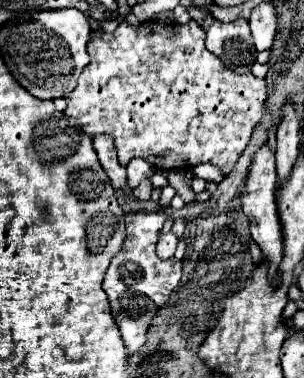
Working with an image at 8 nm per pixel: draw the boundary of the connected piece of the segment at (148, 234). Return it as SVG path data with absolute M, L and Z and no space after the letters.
M164 206L152 212L134 212L134 214L124 214L126 222L126 240L120 248L120 252L112 258L112 264L106 272L104 278L104 292L108 294L112 316L118 324L118 330L122 334L124 346L130 352L138 352L148 338L148 328L160 308L168 304L168 298L172 290L178 286L180 276L182 276L182 262L176 258L162 260L154 246L162 234L162 226L168 218L168 212Z

